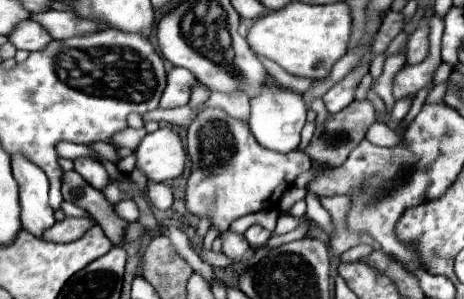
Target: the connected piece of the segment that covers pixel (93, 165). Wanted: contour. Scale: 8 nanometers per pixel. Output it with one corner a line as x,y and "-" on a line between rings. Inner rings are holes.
76,159
74,161
74,171
80,173
98,191
102,191
110,183
110,177
108,177
106,169
96,159

